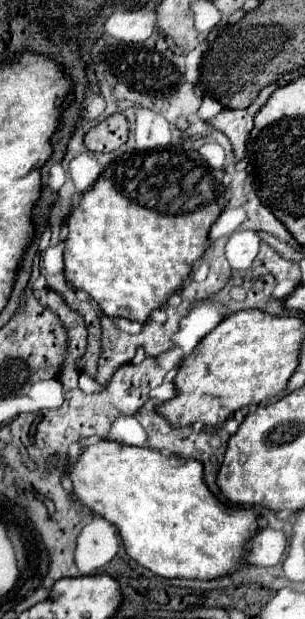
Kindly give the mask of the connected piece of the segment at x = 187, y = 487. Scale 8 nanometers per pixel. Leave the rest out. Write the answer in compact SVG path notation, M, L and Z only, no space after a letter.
M99 440L83 448L79 462L71 466L71 480L79 502L93 514L101 514L119 530L127 554L143 568L163 578L217 580L229 576L245 564L249 540L259 530L259 514L253 508L235 508L235 512L231 512L229 506L213 496L203 480L203 464L193 458Z

